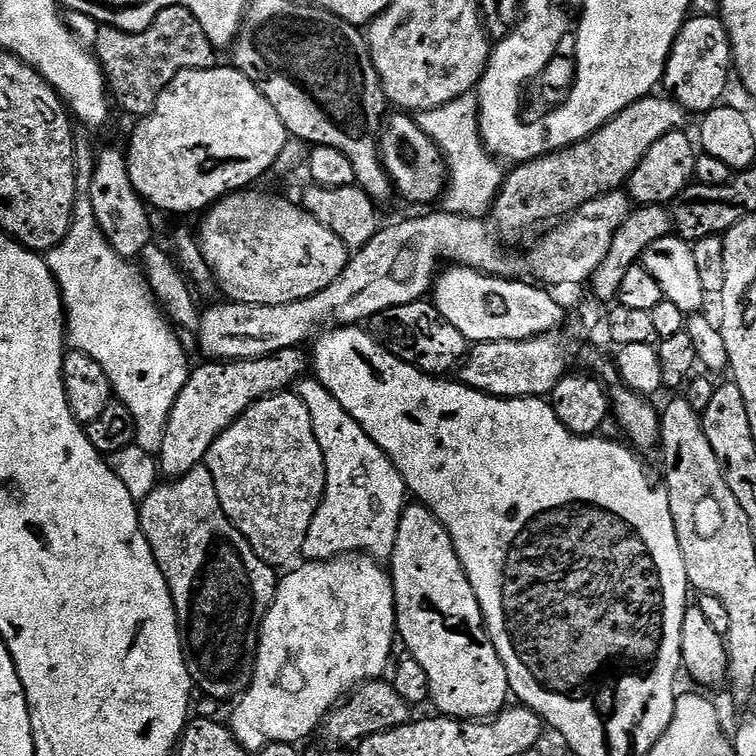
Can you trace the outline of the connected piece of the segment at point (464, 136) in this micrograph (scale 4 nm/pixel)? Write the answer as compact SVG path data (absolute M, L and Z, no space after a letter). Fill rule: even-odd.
M469 94L454 98L454 102L446 102L446 106L438 106L429 112L417 112L414 119L416 125L440 147L444 162L448 165L448 182L442 197L442 208L445 212L452 212L455 216L475 216L484 218L491 213L496 196L504 184L506 175L499 159L493 158L484 147L484 140L480 137L480 102L475 95Z

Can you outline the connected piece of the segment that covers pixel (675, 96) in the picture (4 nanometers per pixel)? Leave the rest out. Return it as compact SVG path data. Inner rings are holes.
M689 15L685 20L678 38L674 38L674 46L668 55L664 67L663 87L667 95L676 103L681 104L685 113L703 114L717 107L728 88L728 75L734 72L732 43L723 19L719 15Z

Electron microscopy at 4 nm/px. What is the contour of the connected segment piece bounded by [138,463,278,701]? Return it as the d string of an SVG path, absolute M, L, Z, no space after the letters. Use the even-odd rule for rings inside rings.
M207 463L200 464L185 476L175 477L171 482L157 483L156 489L146 499L139 501L138 511L140 514L140 529L158 562L158 566L162 570L162 574L166 578L172 601L176 607L180 637L184 640L184 657L188 663L188 673L192 676L193 685L199 691L201 688L206 695L213 696L216 700L230 699L229 701L231 701L233 698L243 696L244 691L252 683L252 669L256 663L256 647L260 641L260 627L276 597L277 569L262 558L258 558L258 554L254 554L254 550L248 545L246 537L233 526L230 518L222 510L222 506L218 502L218 490L214 490L214 478L210 474Z

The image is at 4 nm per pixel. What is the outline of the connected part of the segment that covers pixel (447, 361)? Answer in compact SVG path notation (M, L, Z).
M427 299L415 300L406 306L394 306L390 310L381 312L378 317L380 332L378 339L390 354L394 354L402 362L414 366L419 372L437 378L448 374L448 371L459 369L464 363L464 357L470 351L470 342L442 314L437 310L435 303Z

